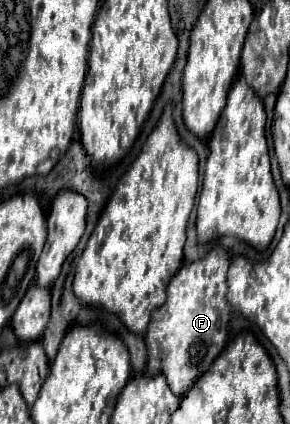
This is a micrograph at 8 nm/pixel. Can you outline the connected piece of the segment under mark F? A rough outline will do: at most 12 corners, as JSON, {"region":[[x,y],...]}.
{"region":[[230,254],[184,264],[146,332],[176,396],[226,344]]}

